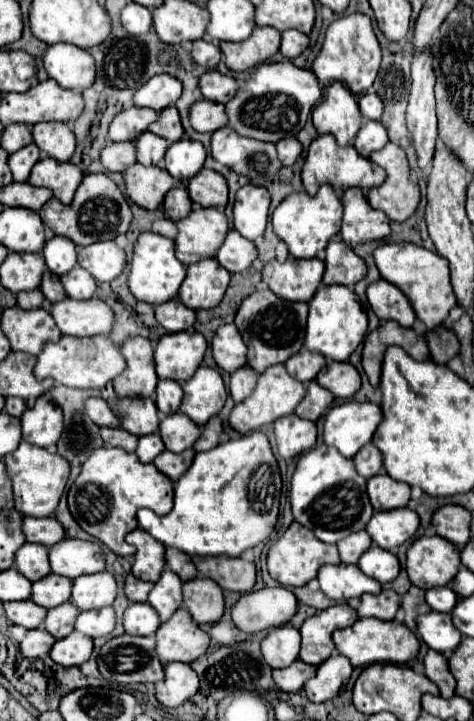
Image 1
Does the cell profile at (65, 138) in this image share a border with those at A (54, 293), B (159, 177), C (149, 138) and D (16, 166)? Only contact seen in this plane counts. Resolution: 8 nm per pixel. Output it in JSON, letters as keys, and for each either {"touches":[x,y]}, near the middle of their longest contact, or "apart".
{"A":"apart","B":"apart","C":"apart","D":{"touches":[37,147]}}

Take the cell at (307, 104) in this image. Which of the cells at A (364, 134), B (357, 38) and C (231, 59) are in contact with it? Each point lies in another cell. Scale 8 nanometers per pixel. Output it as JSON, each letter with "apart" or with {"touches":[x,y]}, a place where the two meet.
{"A":"apart","B":{"touches":[317,78]},"C":{"touches":[257,65]}}

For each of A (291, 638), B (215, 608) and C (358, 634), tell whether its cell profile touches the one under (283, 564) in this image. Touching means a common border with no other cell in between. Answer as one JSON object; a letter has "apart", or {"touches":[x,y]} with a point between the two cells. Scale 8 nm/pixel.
{"A":"apart","B":"apart","C":"apart"}

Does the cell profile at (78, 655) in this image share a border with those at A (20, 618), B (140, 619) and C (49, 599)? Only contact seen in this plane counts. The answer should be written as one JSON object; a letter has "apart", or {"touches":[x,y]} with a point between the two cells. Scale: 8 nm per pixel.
{"A":"apart","B":"apart","C":"apart"}

